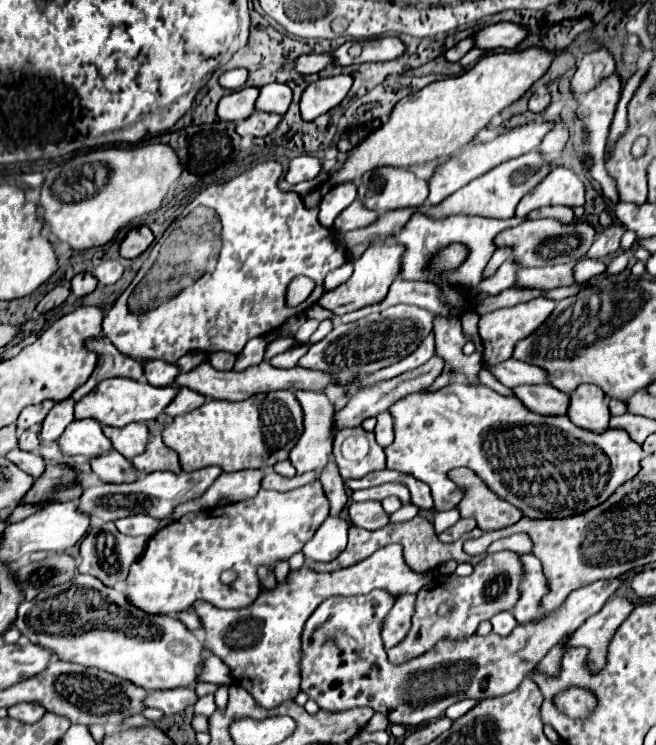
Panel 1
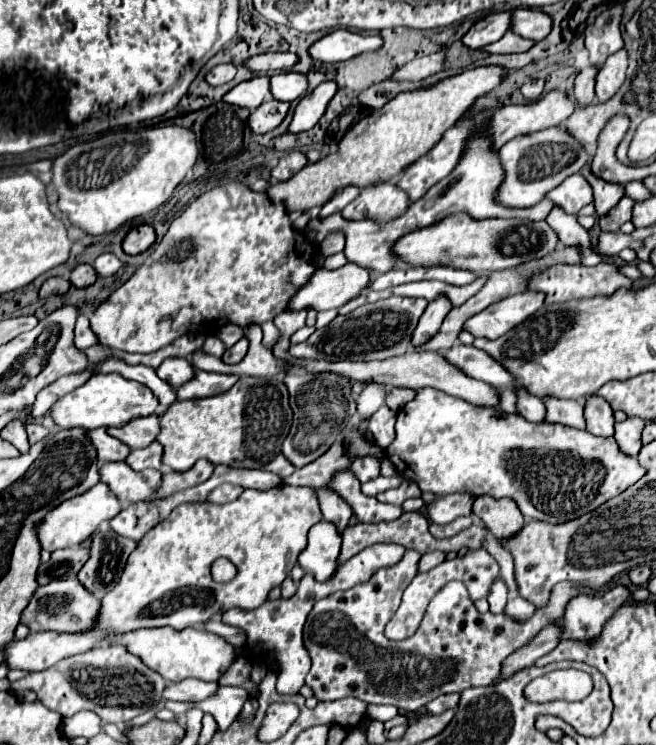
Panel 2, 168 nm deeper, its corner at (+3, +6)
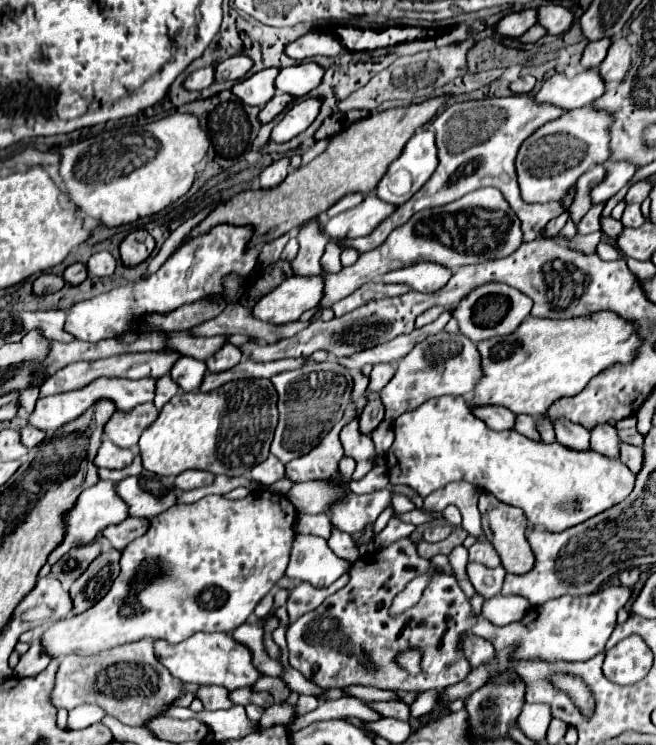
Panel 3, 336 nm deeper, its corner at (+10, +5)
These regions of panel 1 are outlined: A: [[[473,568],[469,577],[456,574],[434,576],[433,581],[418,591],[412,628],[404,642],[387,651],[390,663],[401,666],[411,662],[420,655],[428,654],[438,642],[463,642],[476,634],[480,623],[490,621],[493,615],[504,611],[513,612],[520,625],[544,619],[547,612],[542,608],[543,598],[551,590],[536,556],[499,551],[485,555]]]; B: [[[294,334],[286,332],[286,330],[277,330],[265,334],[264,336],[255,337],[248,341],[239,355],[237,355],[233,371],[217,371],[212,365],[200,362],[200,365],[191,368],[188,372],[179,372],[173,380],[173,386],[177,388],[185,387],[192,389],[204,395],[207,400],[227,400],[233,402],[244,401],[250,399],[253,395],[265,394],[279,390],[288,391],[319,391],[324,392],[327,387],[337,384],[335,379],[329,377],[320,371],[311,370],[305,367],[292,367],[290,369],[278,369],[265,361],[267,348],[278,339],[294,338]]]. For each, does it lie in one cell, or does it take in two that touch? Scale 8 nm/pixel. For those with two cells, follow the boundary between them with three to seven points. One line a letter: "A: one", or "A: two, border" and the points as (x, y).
A: two, border (521, 554), (524, 575), (519, 585), (520, 596), (514, 605), (514, 612)
B: two, border (264, 361), (243, 370), (234, 370)

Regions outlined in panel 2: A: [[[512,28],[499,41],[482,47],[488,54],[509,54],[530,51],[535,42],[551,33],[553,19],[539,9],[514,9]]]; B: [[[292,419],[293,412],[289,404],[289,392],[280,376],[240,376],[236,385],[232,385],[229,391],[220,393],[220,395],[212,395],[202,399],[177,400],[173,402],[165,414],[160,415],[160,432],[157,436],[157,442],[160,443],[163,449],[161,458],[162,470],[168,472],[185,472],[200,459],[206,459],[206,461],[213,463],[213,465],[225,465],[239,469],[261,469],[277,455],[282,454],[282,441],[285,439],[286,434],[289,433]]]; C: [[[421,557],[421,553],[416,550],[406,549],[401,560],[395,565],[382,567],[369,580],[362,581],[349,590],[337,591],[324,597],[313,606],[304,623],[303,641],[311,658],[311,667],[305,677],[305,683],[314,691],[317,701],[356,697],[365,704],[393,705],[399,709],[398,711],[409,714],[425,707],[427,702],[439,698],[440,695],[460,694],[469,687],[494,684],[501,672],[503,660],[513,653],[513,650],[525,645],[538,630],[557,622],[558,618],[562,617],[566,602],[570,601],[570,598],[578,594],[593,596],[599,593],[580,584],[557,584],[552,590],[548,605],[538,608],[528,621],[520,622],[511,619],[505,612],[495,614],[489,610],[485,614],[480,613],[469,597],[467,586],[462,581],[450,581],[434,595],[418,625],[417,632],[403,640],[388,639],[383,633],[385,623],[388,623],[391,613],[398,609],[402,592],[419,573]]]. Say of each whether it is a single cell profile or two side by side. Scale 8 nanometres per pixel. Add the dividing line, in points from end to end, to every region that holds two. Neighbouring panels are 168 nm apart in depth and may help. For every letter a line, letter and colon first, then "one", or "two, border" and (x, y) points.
A: two, border (509, 30), (513, 30), (536, 41)
B: one
C: one

